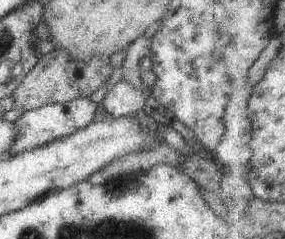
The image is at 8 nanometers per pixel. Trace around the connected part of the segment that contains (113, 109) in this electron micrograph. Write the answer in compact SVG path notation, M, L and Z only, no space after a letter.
M124 80L111 86L105 92L98 110L102 108L110 117L122 117L142 110L147 92L140 92Z

